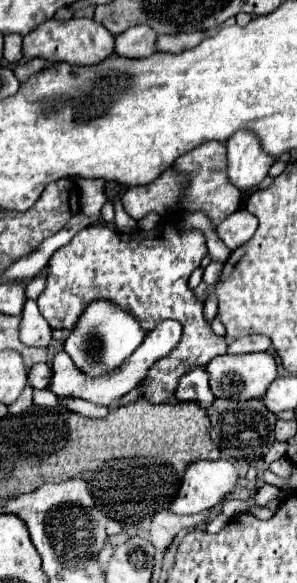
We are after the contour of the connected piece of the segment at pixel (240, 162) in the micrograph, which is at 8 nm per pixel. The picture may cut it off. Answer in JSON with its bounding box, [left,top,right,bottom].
[228,132,274,190]

